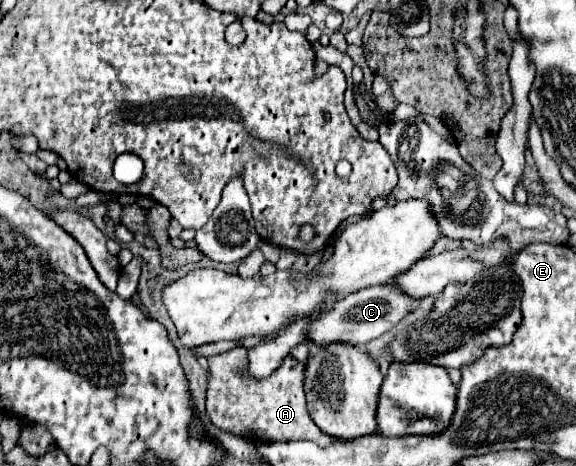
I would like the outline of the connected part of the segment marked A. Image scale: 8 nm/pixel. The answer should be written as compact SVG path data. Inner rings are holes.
M240 346L208 358L206 414L216 428L254 442L312 440L318 446L330 446L338 438L324 434L310 418L302 382L304 364L292 356L288 356L268 378L252 378L248 374L248 348Z

